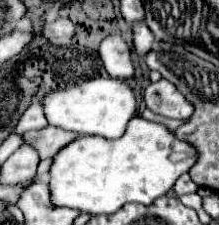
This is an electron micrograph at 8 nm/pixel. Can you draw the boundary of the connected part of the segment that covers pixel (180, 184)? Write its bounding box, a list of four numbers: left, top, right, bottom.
[174,175,198,195]

